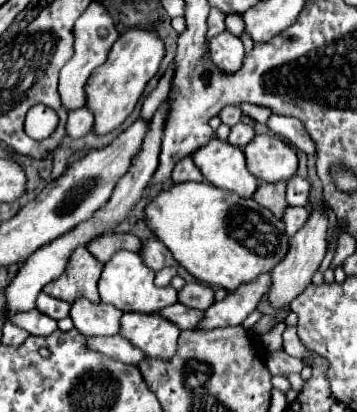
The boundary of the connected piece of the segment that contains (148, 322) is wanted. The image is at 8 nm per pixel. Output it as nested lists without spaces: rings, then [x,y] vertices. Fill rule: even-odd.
[[[127,312],[121,318],[121,336],[141,348],[147,358],[171,358],[177,350],[179,334],[179,326],[163,320],[159,312]]]

